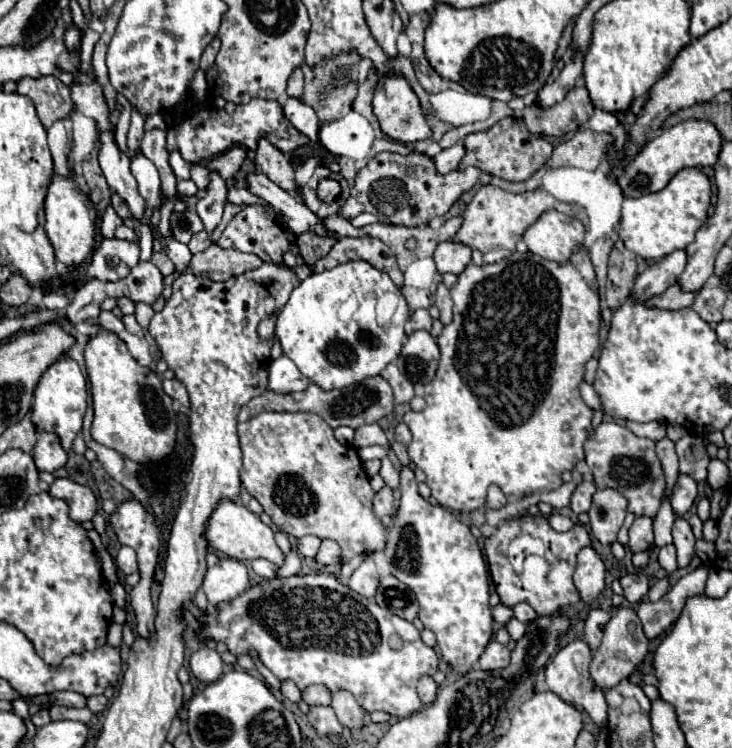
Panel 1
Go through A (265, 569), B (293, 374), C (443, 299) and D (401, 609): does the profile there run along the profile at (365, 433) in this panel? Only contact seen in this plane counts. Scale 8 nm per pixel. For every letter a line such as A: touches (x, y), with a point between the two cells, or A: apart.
A: apart
B: apart
C: apart
D: apart

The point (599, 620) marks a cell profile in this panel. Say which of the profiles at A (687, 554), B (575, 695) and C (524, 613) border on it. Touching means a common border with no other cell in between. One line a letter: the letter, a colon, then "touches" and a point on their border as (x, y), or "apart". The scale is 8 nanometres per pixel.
A: apart
B: touches (587, 645)
C: apart

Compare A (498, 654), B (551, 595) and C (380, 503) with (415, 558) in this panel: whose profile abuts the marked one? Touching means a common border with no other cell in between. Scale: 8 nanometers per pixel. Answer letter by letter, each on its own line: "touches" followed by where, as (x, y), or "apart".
A: touches (482, 652)
B: touches (487, 569)
C: touches (397, 509)

